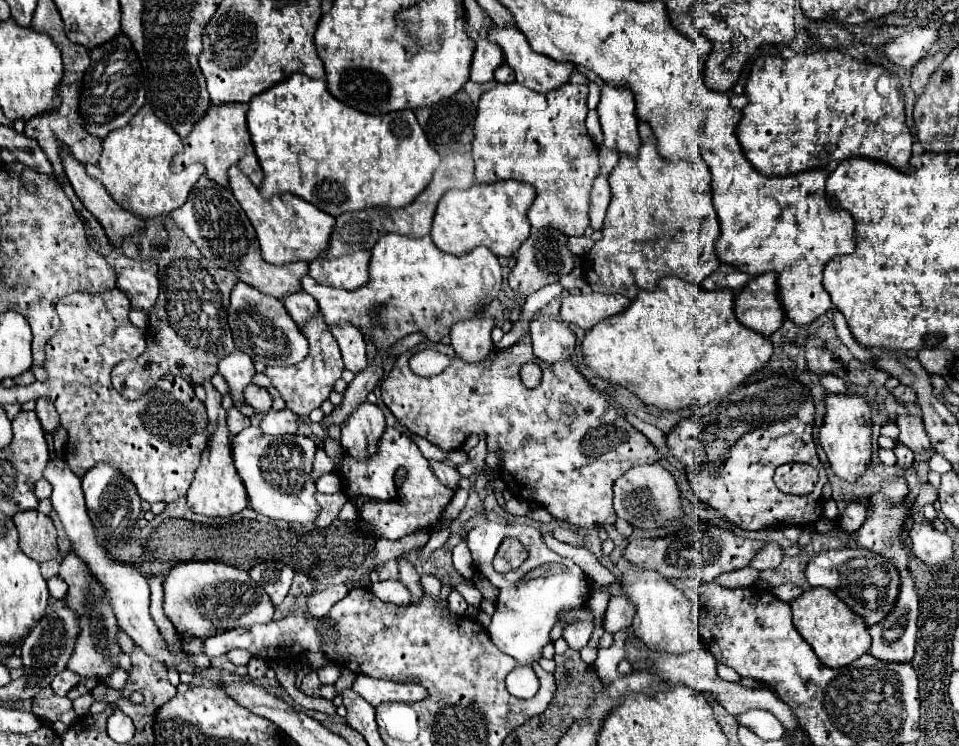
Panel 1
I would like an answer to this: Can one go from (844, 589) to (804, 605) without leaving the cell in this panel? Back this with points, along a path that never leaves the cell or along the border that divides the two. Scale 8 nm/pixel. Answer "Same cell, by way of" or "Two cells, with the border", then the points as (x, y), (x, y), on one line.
Two cells, with the border (811, 587), (826, 587), (826, 589), (830, 589), (854, 613), (862, 616), (866, 625), (869, 626)

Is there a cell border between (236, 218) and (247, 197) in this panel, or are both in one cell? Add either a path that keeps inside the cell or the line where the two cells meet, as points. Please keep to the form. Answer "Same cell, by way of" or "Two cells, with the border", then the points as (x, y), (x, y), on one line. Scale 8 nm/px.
Two cells, with the border (229, 187), (232, 189), (238, 203), (240, 203), (240, 207), (242, 207), (248, 219), (252, 222), (264, 261), (274, 265), (304, 261)

